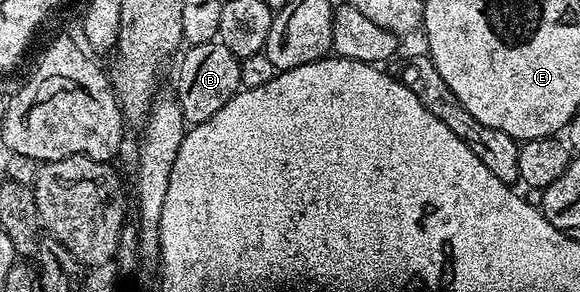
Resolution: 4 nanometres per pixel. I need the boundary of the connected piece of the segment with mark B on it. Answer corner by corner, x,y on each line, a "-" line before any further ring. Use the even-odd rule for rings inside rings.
219,42
194,44
184,49
185,57
177,68
177,93
175,99
183,110
186,125
192,126
207,122
211,114
219,114
235,93
242,91
239,70
241,61
227,46
-
186,51
186,52
185,52

